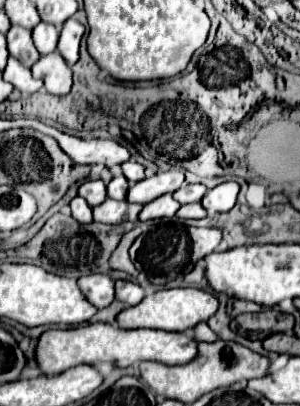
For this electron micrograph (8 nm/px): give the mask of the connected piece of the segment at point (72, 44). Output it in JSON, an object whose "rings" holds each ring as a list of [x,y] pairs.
{"rings":[[[68,19],[64,23],[58,39],[58,51],[68,65],[74,65],[78,61],[78,47],[82,35],[84,35],[84,25],[80,25],[76,19]]]}

